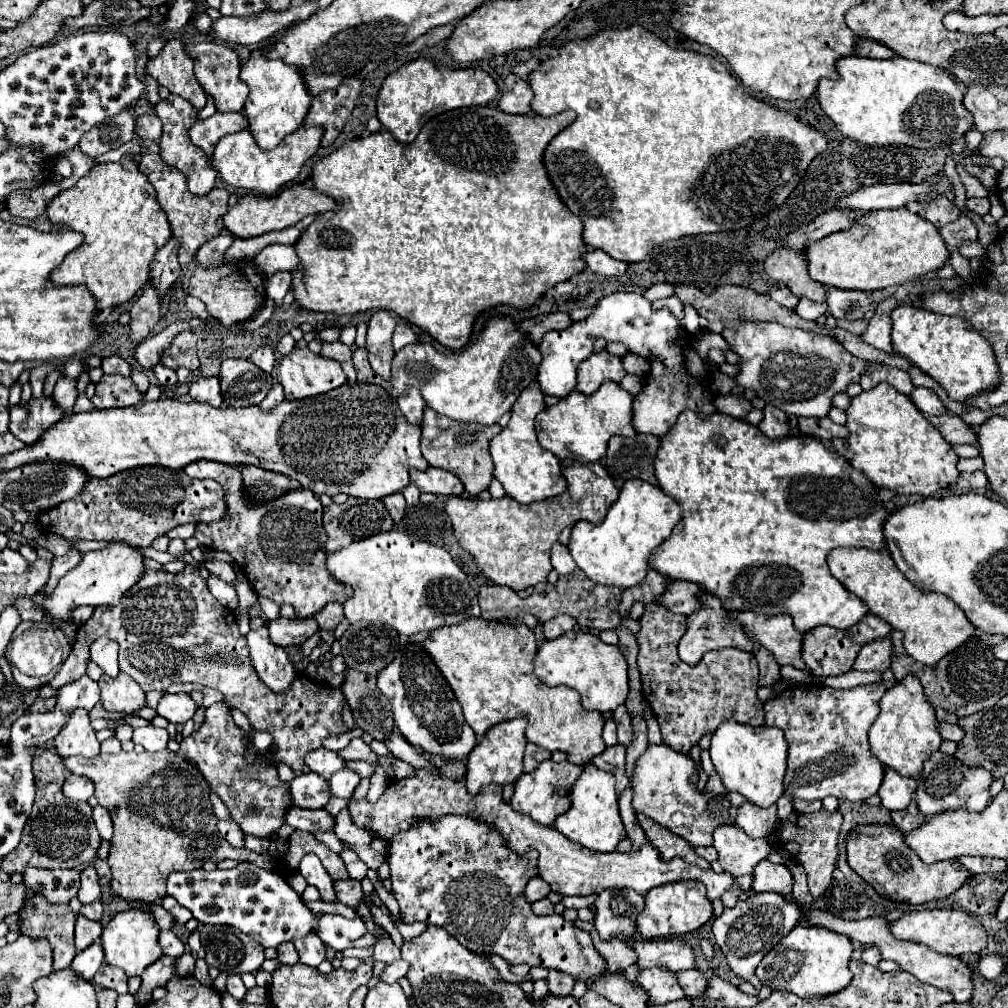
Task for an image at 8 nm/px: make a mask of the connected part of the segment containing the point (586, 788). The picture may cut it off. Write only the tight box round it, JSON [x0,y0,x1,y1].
[554,763,626,853]

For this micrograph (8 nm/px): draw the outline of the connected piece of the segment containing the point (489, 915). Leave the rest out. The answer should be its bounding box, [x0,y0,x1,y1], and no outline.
[388,815,606,985]

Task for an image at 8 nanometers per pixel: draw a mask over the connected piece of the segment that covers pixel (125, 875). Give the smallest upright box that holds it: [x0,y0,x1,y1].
[66,749,273,903]

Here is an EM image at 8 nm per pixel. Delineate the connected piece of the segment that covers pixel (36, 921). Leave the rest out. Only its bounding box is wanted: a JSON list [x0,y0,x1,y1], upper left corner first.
[20,897,76,969]

